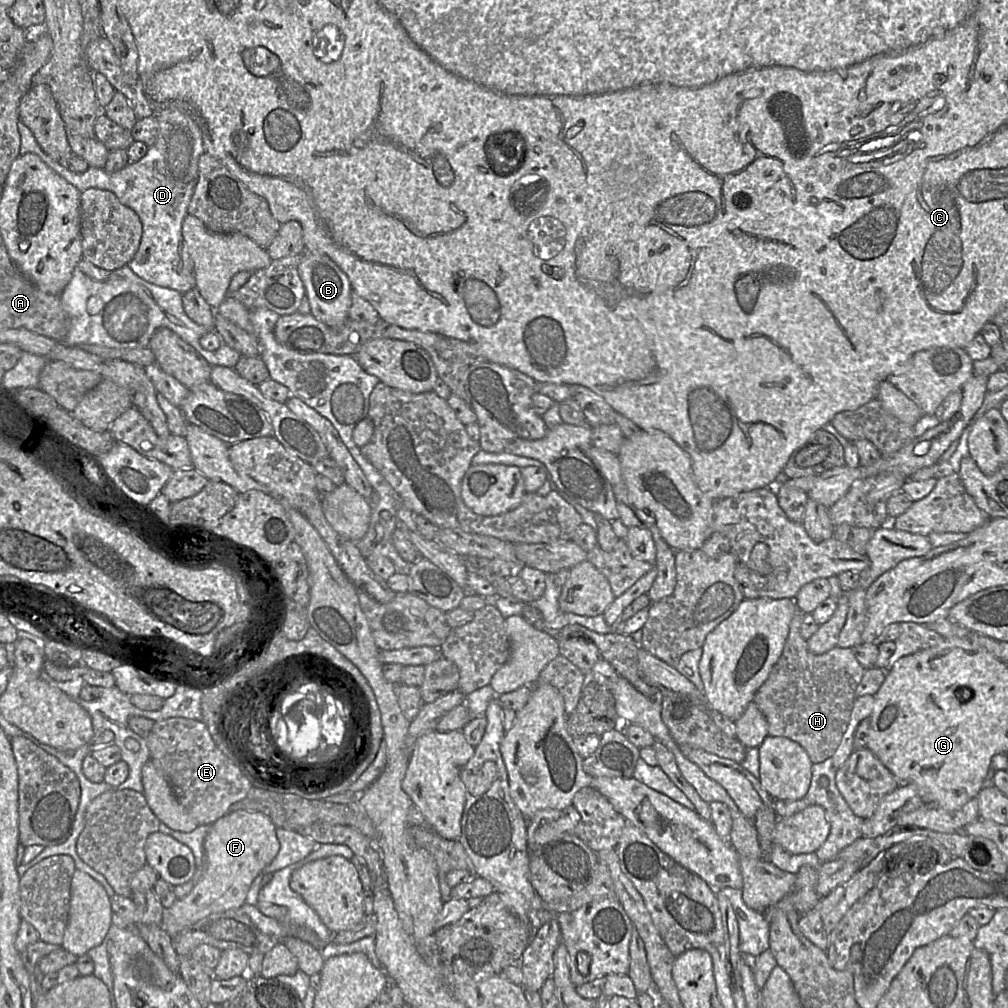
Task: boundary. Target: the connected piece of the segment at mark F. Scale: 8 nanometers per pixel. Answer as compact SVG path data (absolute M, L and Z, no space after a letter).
M233 811L212 825L204 840L204 873L192 891L164 910L162 928L174 937L198 920L240 907L254 879L274 860L279 852L276 826L265 814L256 811Z

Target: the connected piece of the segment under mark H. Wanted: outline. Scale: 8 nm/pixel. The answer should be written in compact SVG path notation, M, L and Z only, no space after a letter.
M798 612L794 615L782 654L766 681L755 692L752 701L766 718L768 736L783 736L799 743L812 763L819 763L831 758L840 745L857 697L855 690L866 669L858 662L851 647L836 646L826 653L813 654L800 633L803 614Z

